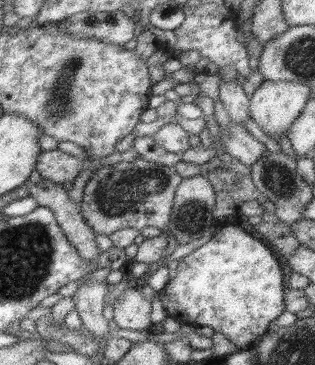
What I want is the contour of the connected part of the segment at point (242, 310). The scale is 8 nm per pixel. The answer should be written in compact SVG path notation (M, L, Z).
M236 225L222 226L211 236L208 243L189 251L177 261L176 274L159 291L166 316L175 319L179 324L194 327L207 325L216 333L224 335L238 349L246 349L257 343L270 329L272 321L285 310L280 269L282 262L263 239L252 237Z

